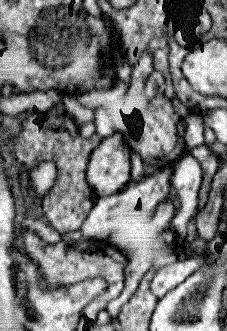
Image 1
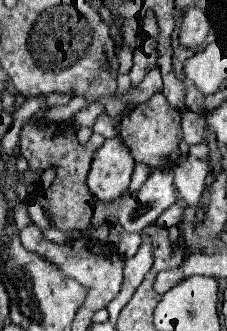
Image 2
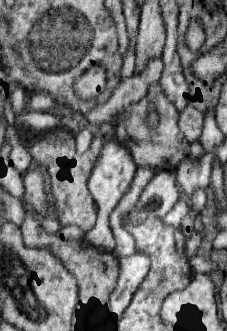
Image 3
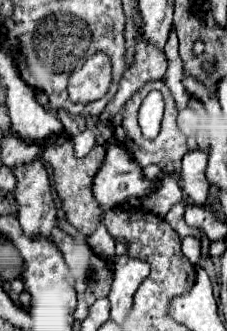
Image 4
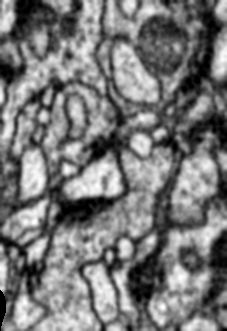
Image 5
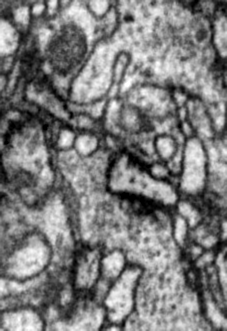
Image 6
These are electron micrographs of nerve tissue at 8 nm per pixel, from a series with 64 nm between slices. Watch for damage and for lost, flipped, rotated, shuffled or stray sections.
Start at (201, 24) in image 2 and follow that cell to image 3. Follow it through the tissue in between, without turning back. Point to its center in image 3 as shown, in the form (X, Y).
(195, 37)

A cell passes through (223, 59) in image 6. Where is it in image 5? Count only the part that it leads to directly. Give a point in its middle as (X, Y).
(8, 18)

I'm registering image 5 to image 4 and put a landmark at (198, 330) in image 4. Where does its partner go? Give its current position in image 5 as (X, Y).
(28, 330)

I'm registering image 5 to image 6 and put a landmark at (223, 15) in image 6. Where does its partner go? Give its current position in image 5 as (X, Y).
(3, 15)

